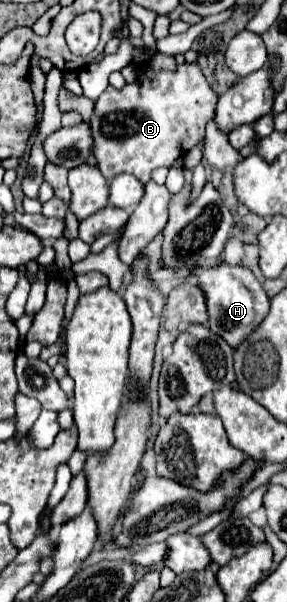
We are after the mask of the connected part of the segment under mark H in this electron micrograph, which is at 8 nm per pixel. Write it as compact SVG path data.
M220 264L212 268L192 268L192 278L198 280L200 288L206 292L206 304L208 304L208 326L214 334L222 336L234 350L252 334L252 330L266 318L270 310L270 298L266 298L264 288L256 280L256 276L242 266L230 266Z

